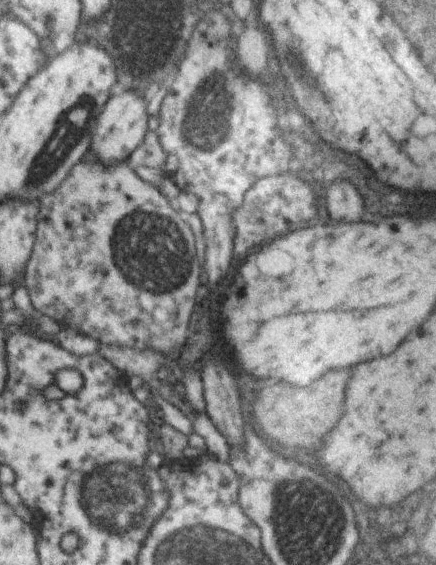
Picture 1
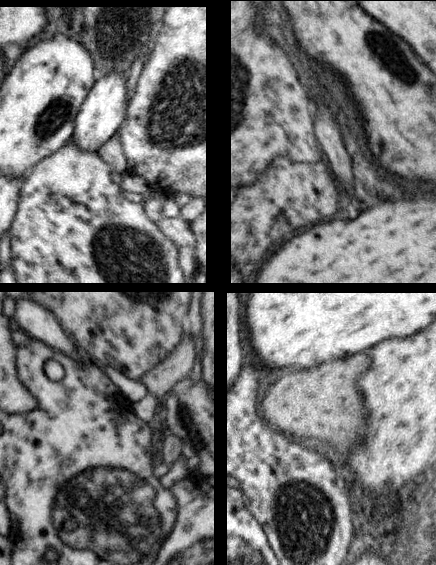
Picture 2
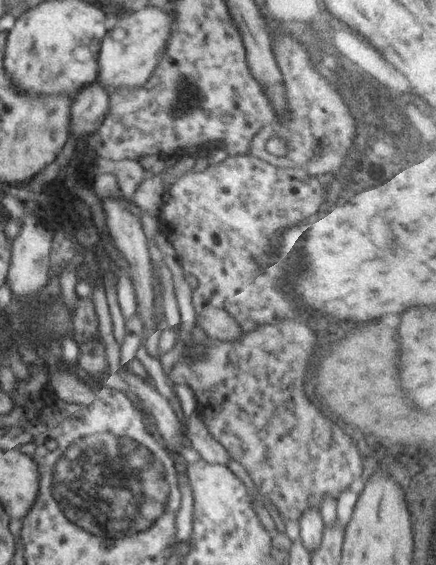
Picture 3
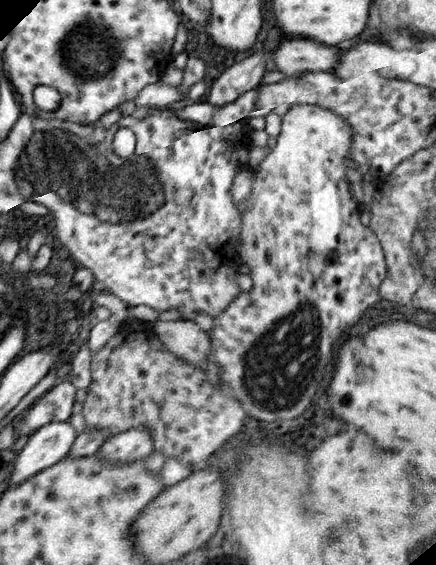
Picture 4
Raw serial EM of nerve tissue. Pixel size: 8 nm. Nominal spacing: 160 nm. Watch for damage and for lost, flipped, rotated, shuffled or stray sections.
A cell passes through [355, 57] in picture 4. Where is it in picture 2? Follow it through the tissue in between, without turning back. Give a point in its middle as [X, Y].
[105, 108]

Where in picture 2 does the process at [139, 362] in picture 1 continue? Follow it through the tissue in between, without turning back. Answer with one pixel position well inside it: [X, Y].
[160, 381]

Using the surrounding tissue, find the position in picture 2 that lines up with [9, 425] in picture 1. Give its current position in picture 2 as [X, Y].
[5, 437]

